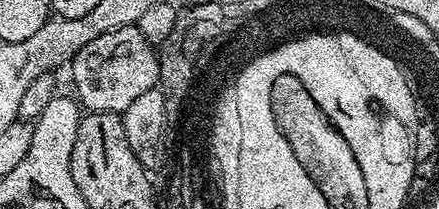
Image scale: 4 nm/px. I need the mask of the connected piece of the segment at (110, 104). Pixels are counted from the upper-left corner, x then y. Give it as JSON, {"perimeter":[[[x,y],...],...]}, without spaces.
{"perimeter":[[[137,25],[120,27],[92,39],[76,51],[68,70],[74,76],[74,89],[82,100],[81,108],[91,113],[125,113],[144,91],[159,84],[159,54],[155,46],[139,31]]]}

